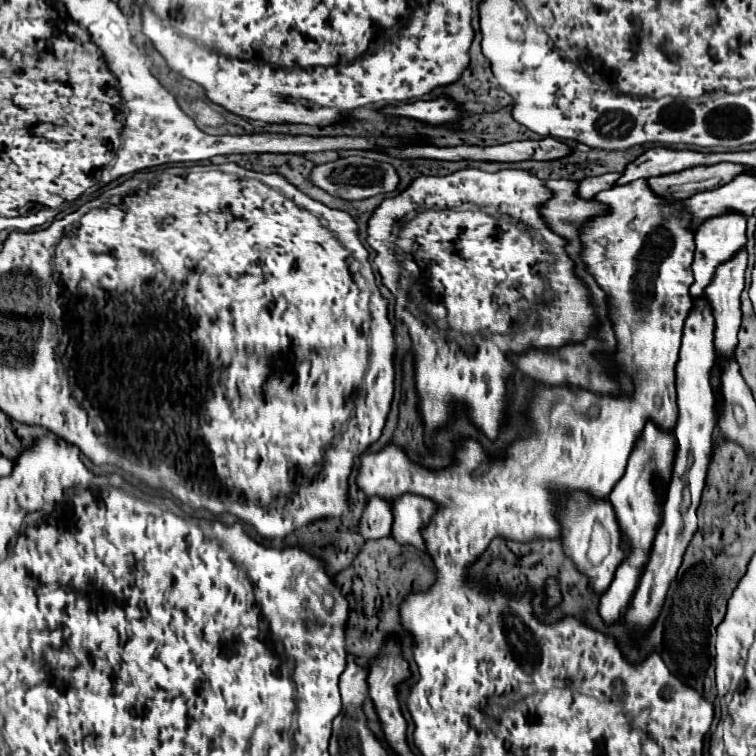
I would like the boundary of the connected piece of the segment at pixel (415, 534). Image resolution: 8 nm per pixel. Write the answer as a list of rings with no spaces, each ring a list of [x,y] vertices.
[[[403,495],[403,499],[397,499],[393,503],[393,525],[391,525],[391,537],[397,543],[411,545],[415,549],[423,551],[423,537],[421,527],[425,527],[435,515],[435,503],[423,497],[415,495]]]

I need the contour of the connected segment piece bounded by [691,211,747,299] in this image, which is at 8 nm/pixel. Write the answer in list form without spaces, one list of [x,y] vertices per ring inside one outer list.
[[[727,211],[727,213],[721,213],[721,215],[705,219],[697,227],[697,231],[695,231],[695,261],[693,261],[695,283],[691,285],[691,297],[693,299],[697,299],[699,295],[703,295],[707,283],[711,283],[711,275],[715,275],[715,267],[719,263],[731,259],[731,255],[735,255],[735,251],[739,251],[739,247],[747,245],[745,225],[747,225],[747,217],[743,213]]]

